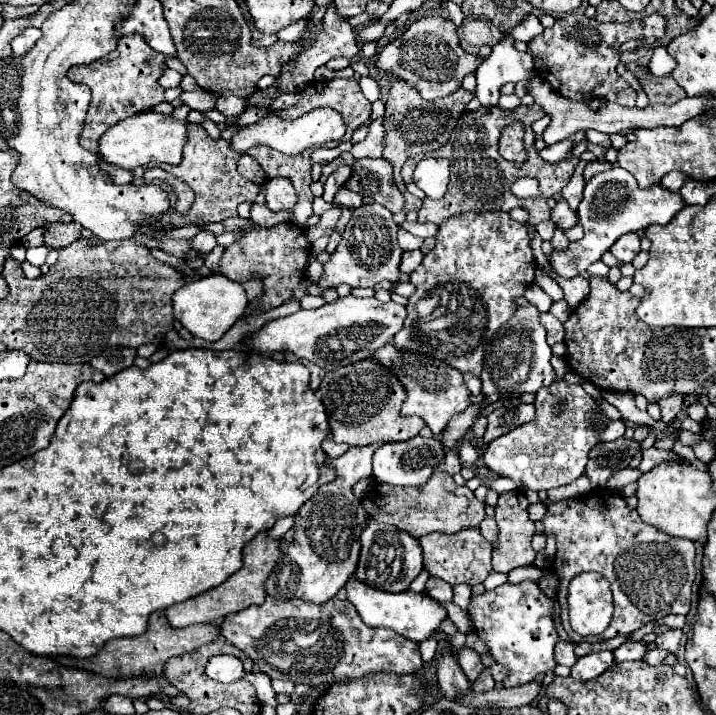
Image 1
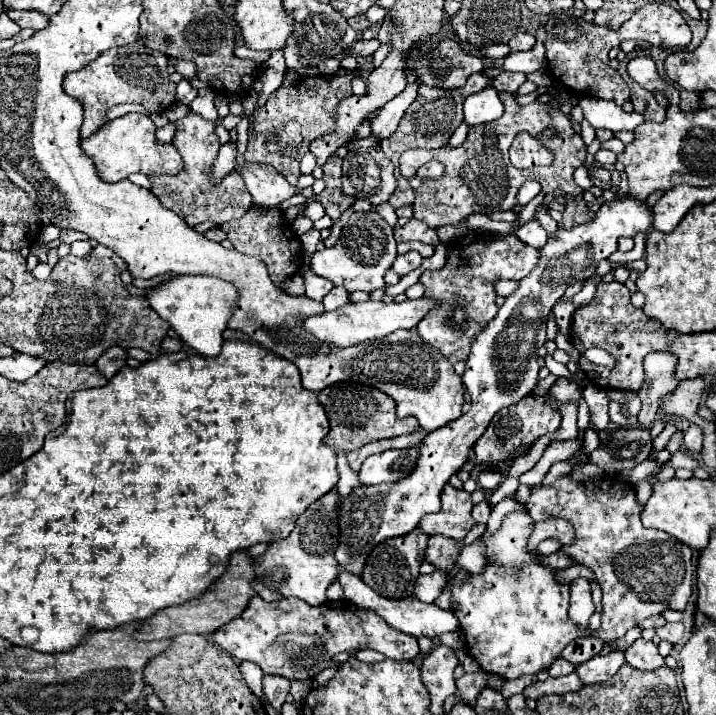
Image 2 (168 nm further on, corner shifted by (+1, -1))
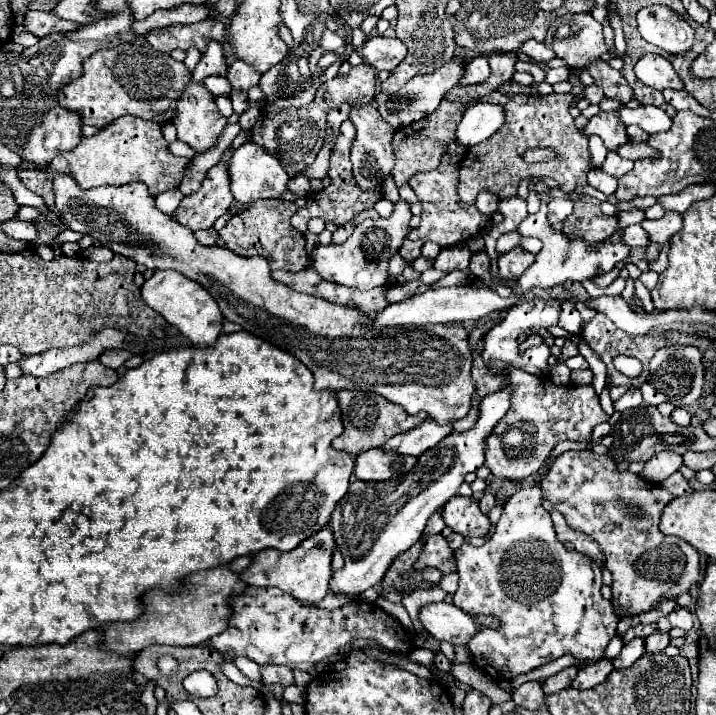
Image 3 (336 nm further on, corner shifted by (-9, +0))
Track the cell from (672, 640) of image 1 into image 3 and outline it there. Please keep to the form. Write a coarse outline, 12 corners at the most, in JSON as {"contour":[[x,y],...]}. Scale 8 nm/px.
{"contour":[[676,607],[668,615],[672,627],[692,629],[692,613]]}

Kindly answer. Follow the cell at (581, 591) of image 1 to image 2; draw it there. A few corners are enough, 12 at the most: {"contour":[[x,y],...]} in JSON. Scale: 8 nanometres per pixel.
{"contour":[[524,508],[482,534],[484,572],[452,586],[470,656],[506,680],[582,630],[570,584],[540,564]]}

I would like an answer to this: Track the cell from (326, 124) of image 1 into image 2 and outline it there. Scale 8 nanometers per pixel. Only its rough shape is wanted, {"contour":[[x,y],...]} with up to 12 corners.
{"contour":[[234,142],[222,144],[210,170],[218,184],[236,168],[238,150]]}

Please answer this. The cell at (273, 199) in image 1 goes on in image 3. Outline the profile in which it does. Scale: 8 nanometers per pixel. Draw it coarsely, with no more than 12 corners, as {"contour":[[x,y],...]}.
{"contour":[[254,141],[234,151],[228,171],[242,205],[278,199],[290,175]]}

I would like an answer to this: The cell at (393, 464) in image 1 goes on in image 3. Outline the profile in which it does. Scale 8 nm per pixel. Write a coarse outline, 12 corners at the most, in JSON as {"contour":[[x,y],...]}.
{"contour":[[368,449],[356,457],[354,477],[388,481],[408,473],[412,455]]}

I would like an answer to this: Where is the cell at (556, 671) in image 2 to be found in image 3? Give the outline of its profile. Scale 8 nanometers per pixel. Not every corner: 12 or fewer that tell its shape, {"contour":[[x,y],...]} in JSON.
{"contour":[[566,667],[542,683],[544,695],[570,687],[578,669]]}

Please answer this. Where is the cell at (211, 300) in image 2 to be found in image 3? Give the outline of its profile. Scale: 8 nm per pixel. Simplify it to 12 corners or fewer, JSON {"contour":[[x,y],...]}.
{"contour":[[154,271],[142,299],[192,345],[214,345],[224,315],[176,271]]}

